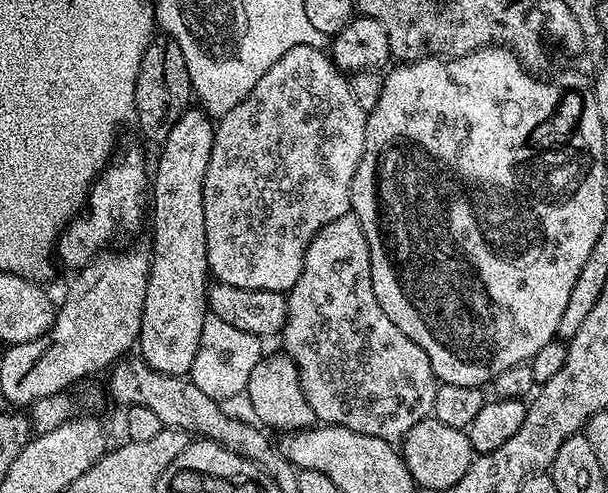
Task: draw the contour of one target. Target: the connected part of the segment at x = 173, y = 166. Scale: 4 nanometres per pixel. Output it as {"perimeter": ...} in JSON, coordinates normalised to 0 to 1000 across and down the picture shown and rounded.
{"perimeter":[[[309,219],[285,252],[285,268],[265,292],[262,331],[252,337],[252,367],[245,377],[245,442],[248,438],[248,550],[238,584],[238,625],[232,649],[232,673],[225,696],[235,732],[266,759],[308,763],[331,698],[331,665],[344,643],[340,625],[340,497],[337,495],[337,349],[344,341],[344,316],[350,308],[350,276],[355,249],[332,219]]]}

